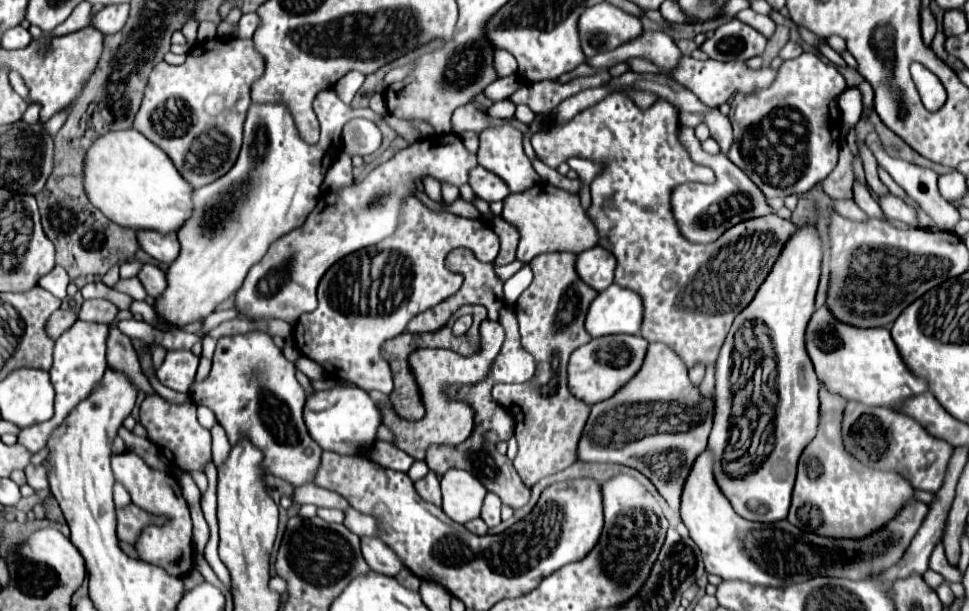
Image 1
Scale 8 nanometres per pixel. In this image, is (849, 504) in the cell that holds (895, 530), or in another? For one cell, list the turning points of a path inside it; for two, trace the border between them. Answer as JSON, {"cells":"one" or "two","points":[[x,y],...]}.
{"cells":"two","points":[[852,538],[864,538],[871,532],[882,528],[887,522],[890,522],[890,519],[897,515],[897,512],[905,504]]}

